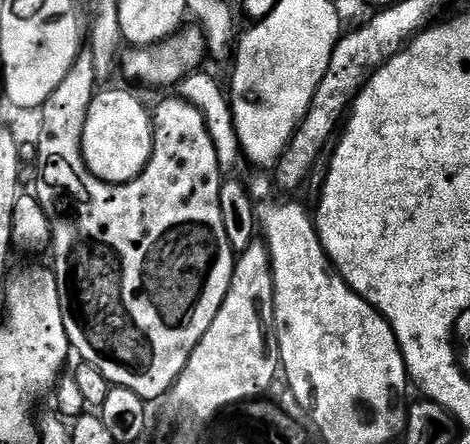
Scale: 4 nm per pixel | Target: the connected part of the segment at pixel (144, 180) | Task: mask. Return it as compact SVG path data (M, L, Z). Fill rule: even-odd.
M84 48L78 54L76 61L64 80L56 87L56 92L48 96L48 100L40 107L40 130L38 132L38 178L34 195L50 221L52 251L54 262L52 269L58 279L60 304L64 316L64 328L68 332L73 353L83 362L92 364L109 380L111 386L132 388L136 396L147 400L153 398L165 399L174 386L174 382L184 372L196 344L208 332L212 320L216 320L216 312L220 312L220 304L224 304L224 296L228 296L228 284L232 284L232 272L236 251L228 240L228 232L224 232L224 219L220 217L220 188L224 181L224 173L217 159L216 144L209 135L208 124L200 111L191 103L179 96L172 96L167 102L162 102L158 107L153 107L152 121L154 124L154 147L148 164L142 169L139 177L131 182L102 182L91 172L82 155L82 138L84 122L87 119L88 108L91 106L98 83L95 78L94 56L90 48Z

